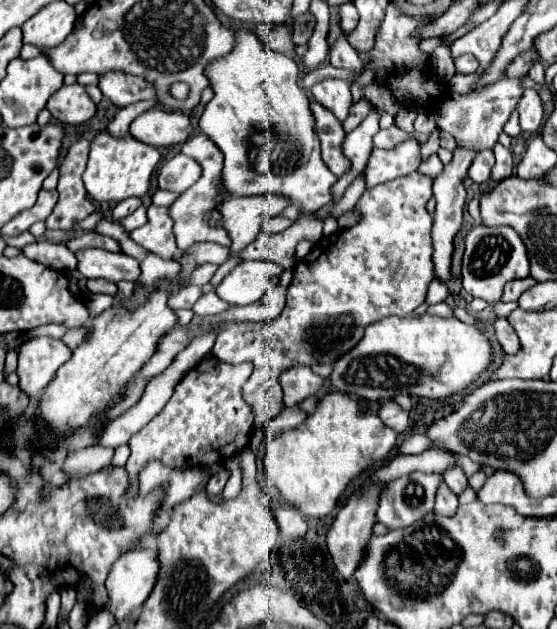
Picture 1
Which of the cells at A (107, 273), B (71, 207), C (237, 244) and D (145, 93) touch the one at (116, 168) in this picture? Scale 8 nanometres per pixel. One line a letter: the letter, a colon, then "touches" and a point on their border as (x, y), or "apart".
A: apart
B: touches (82, 175)
C: apart
D: apart

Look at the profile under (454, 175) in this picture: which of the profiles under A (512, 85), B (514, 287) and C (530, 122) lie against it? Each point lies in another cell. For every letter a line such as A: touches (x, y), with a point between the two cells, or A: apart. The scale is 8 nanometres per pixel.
A: touches (467, 149)
B: apart
C: apart

